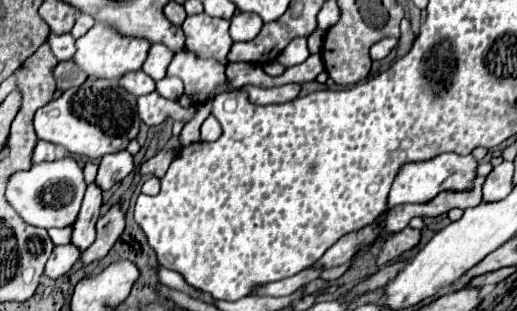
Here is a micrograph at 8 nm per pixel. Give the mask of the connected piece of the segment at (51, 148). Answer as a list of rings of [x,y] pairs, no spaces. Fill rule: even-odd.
[[[39,139],[39,141],[37,141],[37,147],[33,149],[33,163],[49,161],[49,159],[55,159],[55,145],[49,143],[49,141]]]

